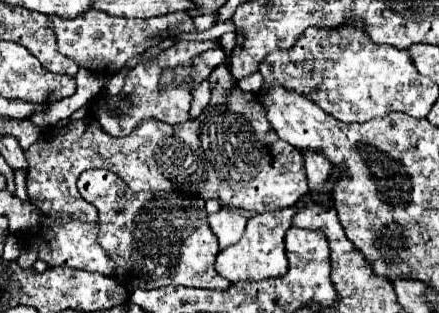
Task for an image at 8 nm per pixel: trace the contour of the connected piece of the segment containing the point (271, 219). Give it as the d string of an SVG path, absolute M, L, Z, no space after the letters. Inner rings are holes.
M295 206L277 210L277 212L267 212L267 214L253 216L247 222L247 228L245 228L245 234L241 236L241 240L219 252L217 262L215 262L217 272L221 276L225 276L227 280L231 280L231 282L285 276L287 274L287 256L285 256L283 236L287 232L287 228L291 226L293 210L295 210Z

